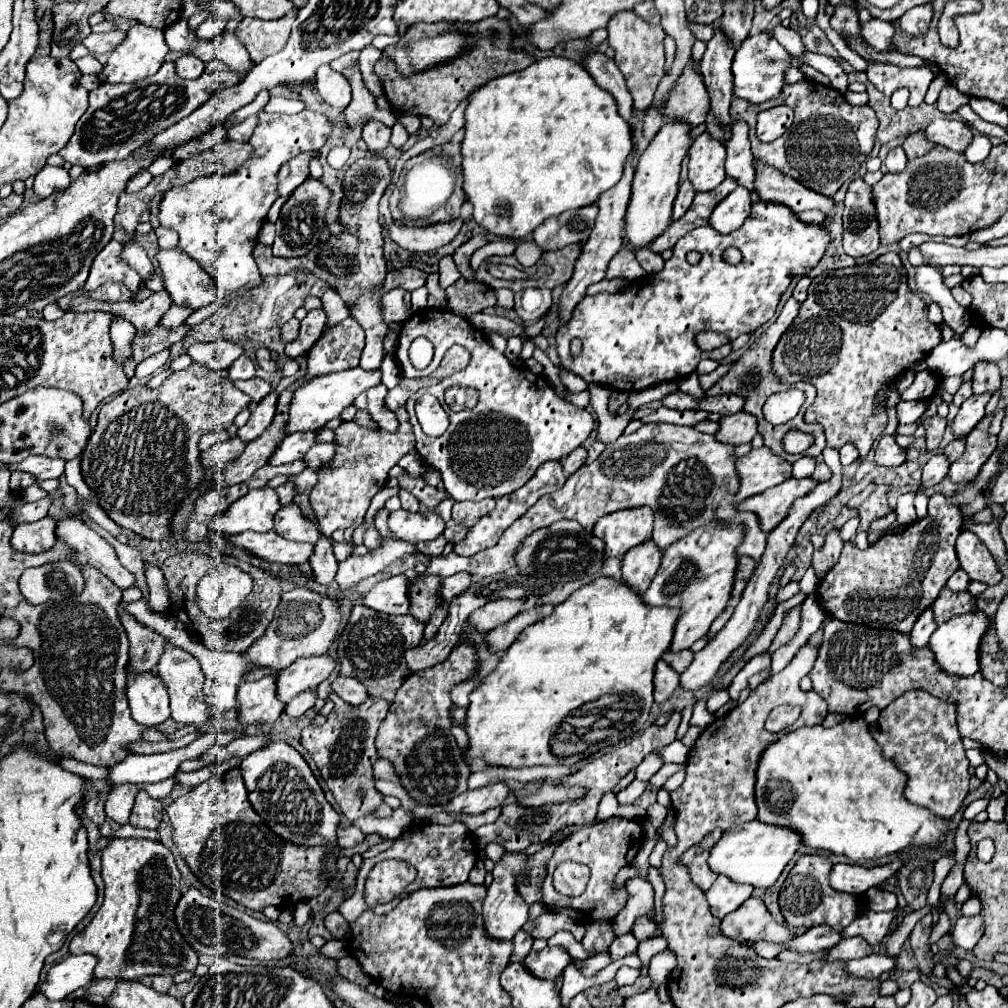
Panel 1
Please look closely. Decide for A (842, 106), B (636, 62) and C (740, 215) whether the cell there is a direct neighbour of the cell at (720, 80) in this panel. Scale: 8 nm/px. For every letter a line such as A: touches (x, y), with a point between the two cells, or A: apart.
A: touches (728, 110)
B: apart
C: apart

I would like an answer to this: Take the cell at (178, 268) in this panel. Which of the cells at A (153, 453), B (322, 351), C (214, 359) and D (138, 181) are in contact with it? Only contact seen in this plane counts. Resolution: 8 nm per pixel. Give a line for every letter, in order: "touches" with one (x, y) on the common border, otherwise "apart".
A: apart
B: apart
C: apart
D: apart

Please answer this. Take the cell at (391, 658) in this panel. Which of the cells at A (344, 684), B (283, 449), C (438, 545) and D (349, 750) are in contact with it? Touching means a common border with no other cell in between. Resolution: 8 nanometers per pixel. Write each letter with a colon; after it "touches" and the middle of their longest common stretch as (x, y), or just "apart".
A: touches (357, 680)
B: apart
C: apart
D: touches (380, 697)

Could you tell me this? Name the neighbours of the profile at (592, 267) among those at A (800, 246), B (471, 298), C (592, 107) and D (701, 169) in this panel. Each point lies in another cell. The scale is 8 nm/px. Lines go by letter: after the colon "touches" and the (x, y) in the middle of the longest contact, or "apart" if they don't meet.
A: touches (573, 311)
B: apart
C: touches (618, 180)
D: apart

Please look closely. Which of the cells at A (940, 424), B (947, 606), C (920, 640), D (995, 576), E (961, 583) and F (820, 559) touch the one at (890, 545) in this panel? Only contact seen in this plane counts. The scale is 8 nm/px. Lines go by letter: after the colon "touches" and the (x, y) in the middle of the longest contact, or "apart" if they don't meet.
A: apart
B: touches (938, 596)
C: touches (917, 619)
D: touches (955, 549)
E: touches (950, 576)
F: touches (837, 559)

